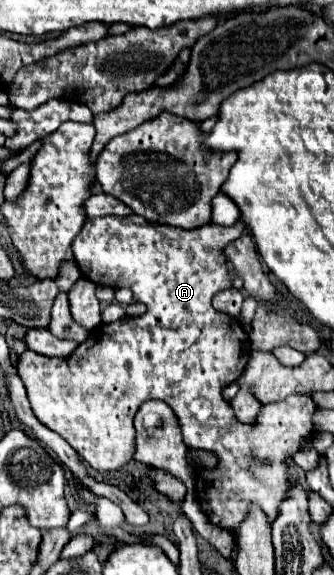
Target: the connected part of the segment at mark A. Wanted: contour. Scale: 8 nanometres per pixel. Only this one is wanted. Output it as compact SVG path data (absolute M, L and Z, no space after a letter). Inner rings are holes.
M138 214L126 218L88 218L72 244L76 264L80 266L82 274L102 286L130 288L134 292L134 300L144 302L148 310L140 318L124 318L104 326L100 324L68 358L50 358L26 350L26 354L18 356L16 362L34 416L44 426L60 434L80 454L80 458L98 472L118 470L132 460L132 420L136 410L150 398L166 402L178 418L184 444L192 450L212 452L218 458L216 468L194 470L194 490L210 524L228 530L234 534L234 538L238 538L238 526L248 514L250 504L258 504L266 516L270 516L270 524L278 516L280 502L284 502L292 490L286 458L300 450L302 438L314 436L312 414L316 410L316 404L310 396L290 396L282 402L263 405L256 422L244 424L238 422L230 402L222 396L222 390L236 382L248 364L250 338L236 318L214 310L210 300L220 290L232 286L226 254L222 254L222 250L230 242L238 240L244 230L246 226L240 220L234 226L218 226L210 222L194 230L182 230L148 222Z

